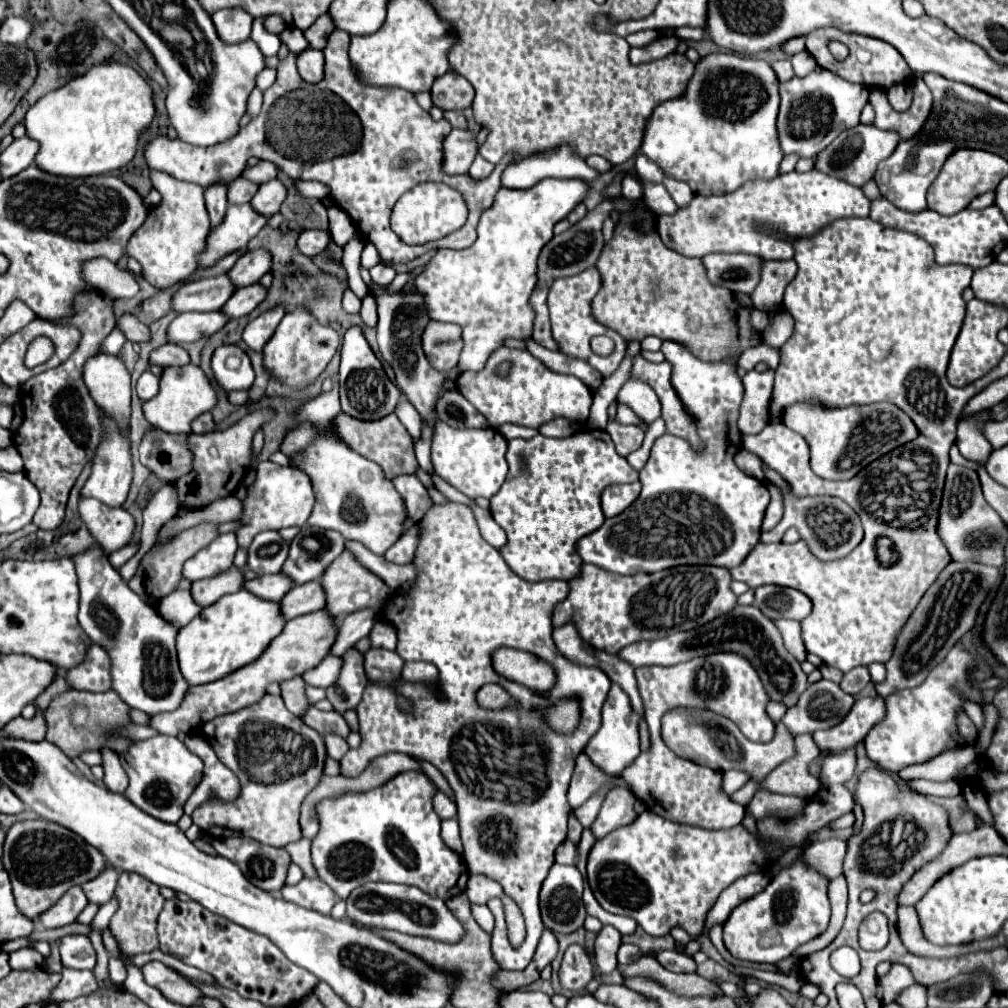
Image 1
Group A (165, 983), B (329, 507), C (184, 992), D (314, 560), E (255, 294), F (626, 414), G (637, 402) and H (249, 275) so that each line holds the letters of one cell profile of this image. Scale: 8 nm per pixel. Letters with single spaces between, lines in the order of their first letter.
A C
B
D
E
F
G
H

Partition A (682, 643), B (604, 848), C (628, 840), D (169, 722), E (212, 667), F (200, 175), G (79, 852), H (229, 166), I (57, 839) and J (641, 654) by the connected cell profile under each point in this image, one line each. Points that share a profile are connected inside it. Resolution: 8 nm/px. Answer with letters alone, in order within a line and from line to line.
A J
B C
D
E
F H
G I

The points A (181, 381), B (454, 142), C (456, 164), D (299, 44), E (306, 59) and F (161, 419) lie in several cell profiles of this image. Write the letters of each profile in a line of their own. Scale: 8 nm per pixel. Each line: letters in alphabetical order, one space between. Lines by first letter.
A F
B C
D
E

